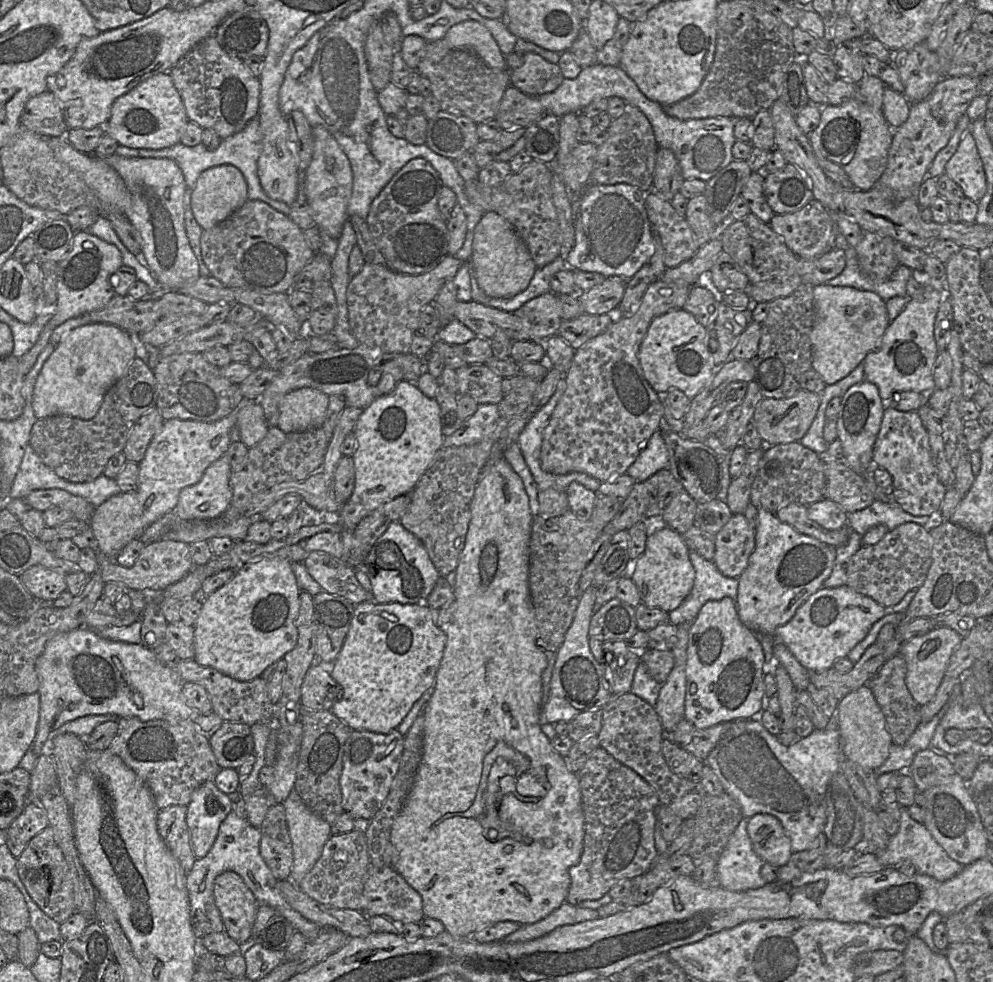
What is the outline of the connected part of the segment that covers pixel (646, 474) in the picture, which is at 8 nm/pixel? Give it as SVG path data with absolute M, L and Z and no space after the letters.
M661 430L655 431L646 447L627 469L626 474L636 482L643 482L656 472L669 468L669 454Z

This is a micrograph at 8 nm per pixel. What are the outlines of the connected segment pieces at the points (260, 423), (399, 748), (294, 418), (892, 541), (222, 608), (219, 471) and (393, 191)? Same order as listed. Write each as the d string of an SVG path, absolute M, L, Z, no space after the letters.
M242 401L235 426L239 430L239 441L248 448L260 442L268 431L268 423L261 405Z
M397 729L388 734L370 731L352 730L344 745L343 767L340 776L340 787L342 793L342 806L344 813L349 813L353 818L364 818L371 820L382 807L398 771L400 759L403 752L404 736Z
M300 388L284 395L279 402L277 428L285 433L321 428L326 417L329 396L313 389Z
M904 523L889 531L878 543L861 547L849 559L846 585L884 607L893 607L907 592L923 585L932 564L932 549L933 538L928 530L917 523Z
M275 557L240 565L229 582L206 597L193 625L194 661L235 680L251 681L294 649L301 590L291 564Z
M223 455L205 470L198 483L182 489L172 512L186 521L220 518L230 507L230 476L229 460Z
M414 158L401 168L373 200L366 223L378 250L386 260L386 266L406 275L421 275L436 268L448 256L448 227L438 209L443 187L441 178L424 158Z

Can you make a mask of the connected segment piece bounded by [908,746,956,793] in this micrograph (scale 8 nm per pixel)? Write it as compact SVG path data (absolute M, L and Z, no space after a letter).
M932 746L915 755L908 772L917 790L922 793L956 773L953 763L948 758L937 755L931 748Z

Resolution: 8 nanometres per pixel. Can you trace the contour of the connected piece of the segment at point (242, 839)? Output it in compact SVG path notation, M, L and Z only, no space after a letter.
M234 811L227 814L221 822L217 838L210 851L202 858L195 859L192 869L187 874L186 887L190 906L190 921L193 932L199 940L210 934L224 930L220 912L215 905L213 886L215 878L225 872L238 874L250 889L259 904L265 904L275 910L275 914L284 917L308 942L314 940L322 931L322 927L304 918L292 909L276 888L277 880L260 855L259 843L261 833L253 827L246 817L239 817Z

